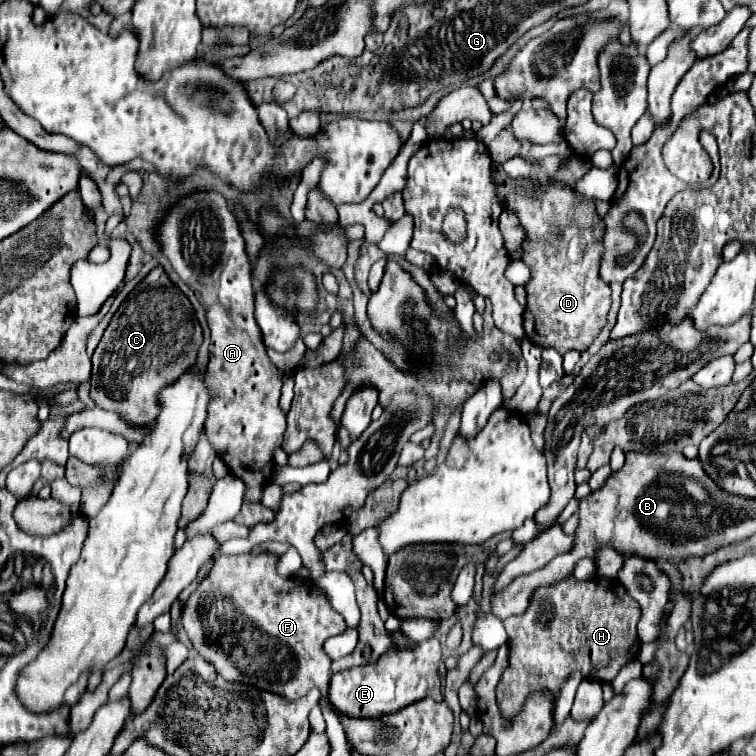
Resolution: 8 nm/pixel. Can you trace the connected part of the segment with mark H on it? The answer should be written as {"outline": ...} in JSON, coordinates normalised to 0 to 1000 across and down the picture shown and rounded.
{"outline":[[[749,762],[738,772],[709,778],[696,810],[690,815],[675,815],[667,823],[675,854],[675,881],[669,884],[656,910],[656,923],[664,947],[675,950],[683,942],[688,942],[696,921],[706,913],[725,910],[738,918],[741,907],[751,899],[757,886],[770,886],[775,892],[780,889],[786,894],[794,881],[825,881],[847,854],[841,839],[844,820],[847,820],[844,796],[828,786],[828,780],[817,767],[807,765],[762,767],[759,762]]]}

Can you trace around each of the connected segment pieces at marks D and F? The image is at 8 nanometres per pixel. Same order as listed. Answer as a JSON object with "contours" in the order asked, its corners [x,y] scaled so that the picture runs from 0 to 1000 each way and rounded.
{"contours":[[[[653,217],[653,238],[659,243],[659,259],[664,259],[664,270],[669,270],[669,275],[677,275],[683,280],[683,286],[688,288],[698,310],[696,323],[693,323],[693,347],[704,357],[704,370],[696,376],[698,405],[693,410],[693,437],[696,437],[698,450],[714,460],[733,460],[741,468],[749,468],[751,463],[772,466],[799,434],[802,415],[807,410],[807,378],[791,365],[794,341],[799,331],[796,312],[802,302],[796,288],[791,286],[783,267],[778,265],[765,267],[757,249],[714,241],[709,246],[717,254],[717,259],[680,257],[683,249],[698,251],[704,241],[675,238],[664,225],[659,225],[659,217]]],[[[354,728],[347,733],[288,735],[278,759],[262,772],[241,802],[241,831],[254,847],[259,862],[270,873],[280,876],[294,897],[331,905],[384,926],[399,923],[407,913],[421,910],[434,929],[439,873],[431,868],[426,854],[437,841],[452,839],[458,833],[458,823],[434,799],[421,772],[394,762],[370,762],[365,757],[368,738],[368,733]]]]}

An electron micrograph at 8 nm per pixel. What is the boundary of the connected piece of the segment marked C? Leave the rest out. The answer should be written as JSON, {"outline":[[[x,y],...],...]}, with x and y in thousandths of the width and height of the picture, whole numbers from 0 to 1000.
{"outline":[[[209,352],[159,402],[127,458],[119,526],[130,540],[156,545],[169,561],[190,566],[209,550],[209,516],[235,503],[259,479],[265,455],[267,434],[257,426],[251,397]]]}

